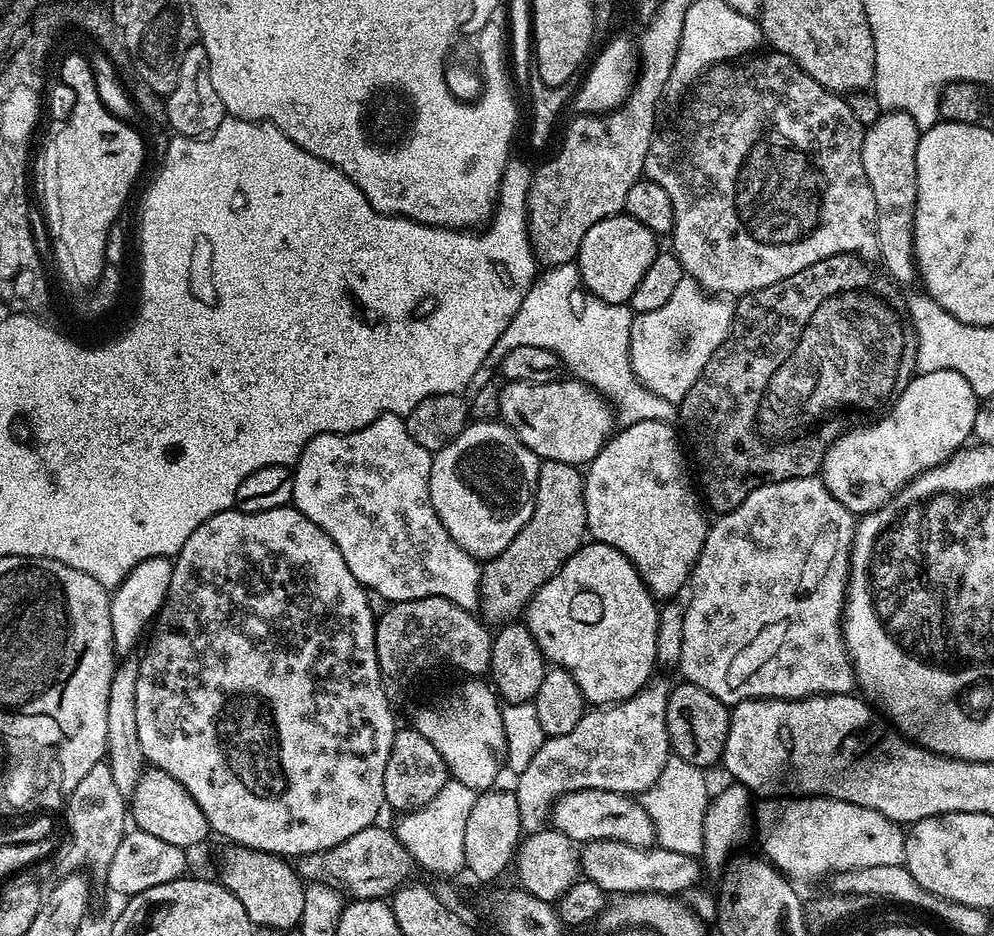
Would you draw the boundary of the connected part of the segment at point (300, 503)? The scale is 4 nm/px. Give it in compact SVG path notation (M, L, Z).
M385 414L359 429L347 434L325 434L315 436L304 445L303 452L300 453L298 463L294 468L292 478L292 500L294 506L303 516L310 518L316 525L327 534L338 546L342 558L346 558L346 566L350 566L350 574L359 584L364 585L369 593L378 595L384 602L399 602L401 600L417 600L418 598L430 598L431 596L441 596L450 602L454 602L460 608L476 610L481 607L482 597L480 595L480 573L481 565L475 556L469 556L462 546L458 546L450 538L448 531L440 524L440 519L436 516L436 511L428 499L428 474L432 471L432 456L429 449L423 448L417 440L412 437L408 430L408 425L399 415Z

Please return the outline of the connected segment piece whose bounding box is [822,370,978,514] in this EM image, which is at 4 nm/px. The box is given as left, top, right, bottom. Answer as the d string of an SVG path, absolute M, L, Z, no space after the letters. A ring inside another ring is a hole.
M934 370L913 375L908 385L895 397L888 420L880 420L873 428L864 428L861 432L852 432L840 441L837 439L836 446L834 444L825 453L822 465L824 484L834 494L834 498L838 498L838 502L842 502L842 506L846 506L853 514L867 514L884 507L900 487L901 491L921 472L943 464L953 452L969 443L977 407L978 397L970 382L966 382L966 378L954 370Z

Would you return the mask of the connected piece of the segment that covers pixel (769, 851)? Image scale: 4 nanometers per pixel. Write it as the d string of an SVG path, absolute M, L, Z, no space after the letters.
M801 796L799 798L784 799L768 798L763 803L764 805L760 809L757 807L754 812L754 826L756 822L756 828L760 831L760 844L764 847L765 853L763 852L763 855L793 881L812 880L815 876L825 876L825 878L828 878L837 872L853 872L855 868L866 868L868 866L894 866L903 861L905 829L890 818L883 816L878 810L870 810L866 806L858 806L857 804L842 802L841 800L832 800L829 796Z

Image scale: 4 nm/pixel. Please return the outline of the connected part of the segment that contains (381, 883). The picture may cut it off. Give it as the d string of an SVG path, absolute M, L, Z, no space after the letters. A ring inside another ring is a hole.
M373 826L358 830L354 838L346 838L330 850L315 852L299 857L298 871L301 880L317 884L331 884L333 888L343 890L352 900L379 900L391 897L402 885L409 883L408 876L414 869L410 853L402 846L391 827Z

